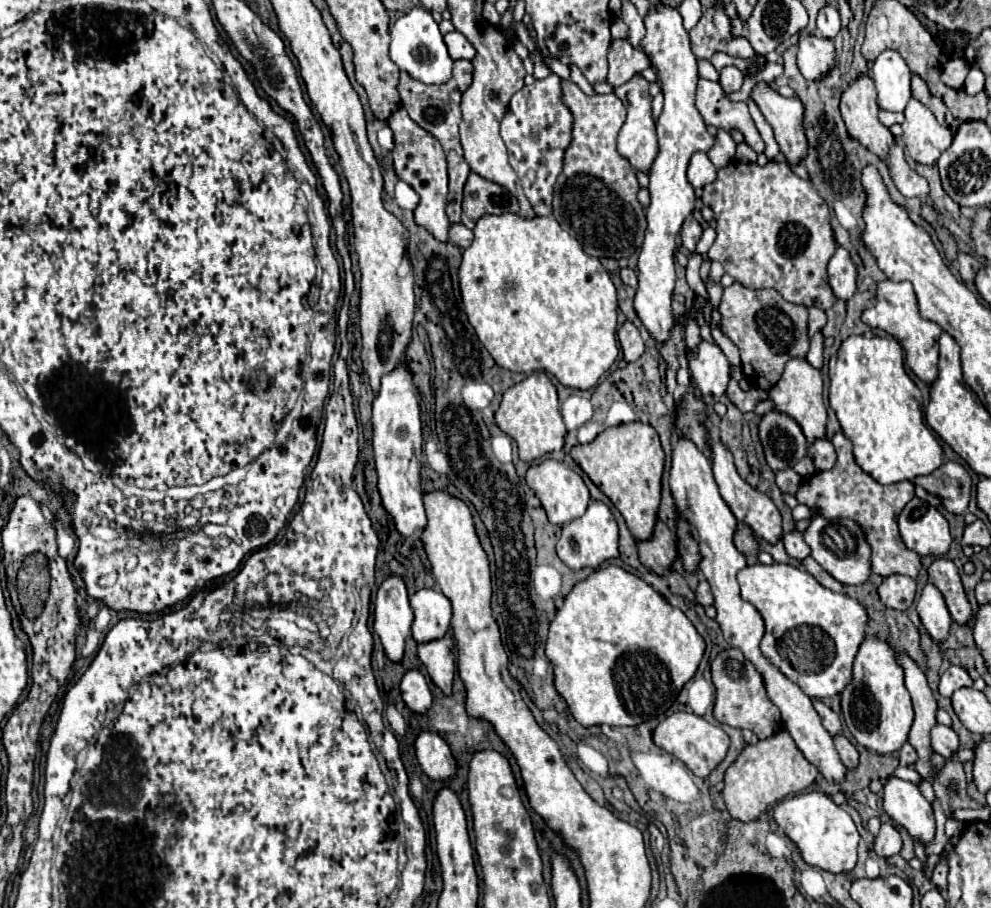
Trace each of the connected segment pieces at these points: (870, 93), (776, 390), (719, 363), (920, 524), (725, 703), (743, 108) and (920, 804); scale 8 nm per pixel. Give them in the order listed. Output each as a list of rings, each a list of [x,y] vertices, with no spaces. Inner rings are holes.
[[[860,76],[854,80],[840,102],[840,112],[848,134],[880,160],[888,160],[888,150],[894,144],[894,136],[888,128],[884,128],[884,124],[880,124],[878,110],[876,88],[870,76]]]
[[[790,360],[784,368],[780,382],[768,392],[768,398],[774,404],[774,410],[788,414],[796,424],[802,428],[808,444],[816,442],[818,438],[826,436],[826,408],[822,400],[822,374],[820,370],[812,368],[806,360]]]
[[[702,340],[696,352],[686,356],[692,382],[704,396],[722,396],[730,380],[730,364],[724,352],[714,344]]]
[[[912,498],[898,516],[898,528],[906,548],[918,556],[944,556],[952,544],[946,518],[926,500]]]
[[[726,648],[722,650],[710,664],[712,670],[712,682],[716,686],[716,702],[714,702],[714,718],[722,724],[734,726],[734,728],[748,728],[754,730],[758,738],[768,738],[776,734],[782,728],[780,712],[778,708],[768,700],[764,692],[762,676],[748,664],[744,654],[738,648]]]
[[[698,80],[698,94],[696,94],[696,108],[700,110],[706,124],[716,126],[720,130],[740,130],[744,134],[746,144],[754,152],[764,152],[764,140],[760,138],[754,120],[748,112],[746,102],[732,102],[726,98],[724,90],[718,82]]]
[[[898,778],[884,780],[884,810],[920,844],[928,846],[934,840],[936,822],[932,806],[916,784]]]

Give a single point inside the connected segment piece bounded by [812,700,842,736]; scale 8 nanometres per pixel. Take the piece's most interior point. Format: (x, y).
(830, 721)

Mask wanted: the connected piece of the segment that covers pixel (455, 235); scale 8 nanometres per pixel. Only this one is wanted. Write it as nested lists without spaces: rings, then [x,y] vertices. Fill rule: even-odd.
[[[452,224],[450,226],[450,240],[460,248],[468,248],[468,244],[472,244],[472,240],[474,240],[474,234],[464,224]]]

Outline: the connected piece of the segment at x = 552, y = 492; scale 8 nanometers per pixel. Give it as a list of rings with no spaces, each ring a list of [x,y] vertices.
[[[548,458],[548,460],[542,460],[538,466],[530,466],[526,470],[526,484],[540,498],[542,508],[546,510],[548,520],[552,524],[558,524],[558,526],[568,524],[576,516],[582,516],[584,514],[584,508],[588,506],[588,488],[584,484],[584,480],[580,478],[580,474],[576,474],[564,462],[558,462],[558,460]]]

